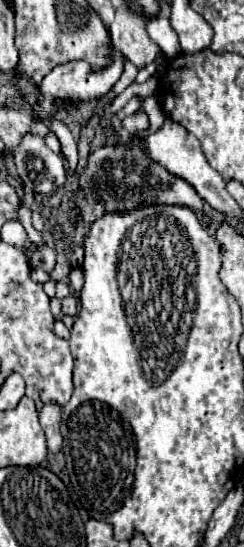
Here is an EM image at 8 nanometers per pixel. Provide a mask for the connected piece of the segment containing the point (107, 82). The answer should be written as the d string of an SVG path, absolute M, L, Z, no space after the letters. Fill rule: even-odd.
M114 53L114 63L102 71L92 71L92 67L86 61L70 61L58 65L40 83L40 95L32 111L34 117L40 117L40 121L48 121L54 113L60 111L60 105L64 103L78 105L82 101L92 101L98 99L100 95L106 95L112 89L112 85L120 79L122 67L124 67L124 57L120 53Z

